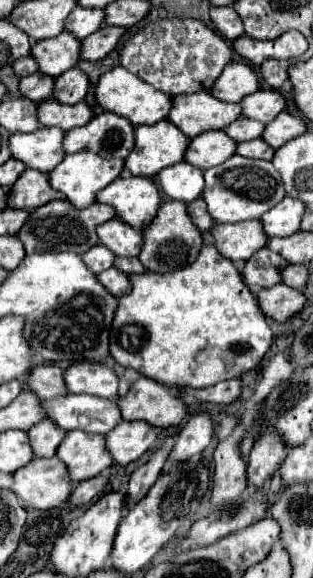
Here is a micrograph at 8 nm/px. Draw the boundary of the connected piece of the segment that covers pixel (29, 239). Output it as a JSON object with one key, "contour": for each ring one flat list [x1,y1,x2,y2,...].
{"contour":[[51,201,39,209,35,209,27,223,19,229,17,237,21,239,21,243,25,245,25,253,35,253,35,251,73,251,77,255,85,253,87,249,91,249,93,245,97,245,97,235,95,235,95,227,113,219,115,211,109,205,101,205,101,203,93,203,87,209,73,209,69,201]]}

